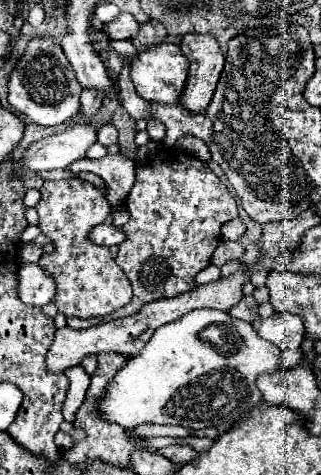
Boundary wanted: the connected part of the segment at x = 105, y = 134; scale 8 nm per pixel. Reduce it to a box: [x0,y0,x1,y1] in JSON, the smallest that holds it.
[98,123,118,147]

